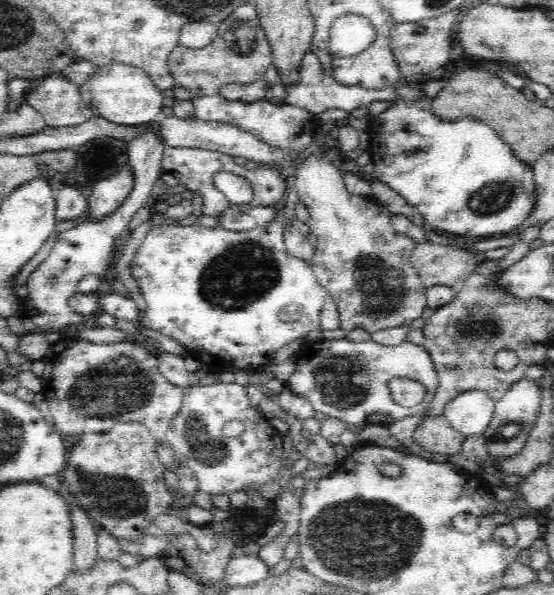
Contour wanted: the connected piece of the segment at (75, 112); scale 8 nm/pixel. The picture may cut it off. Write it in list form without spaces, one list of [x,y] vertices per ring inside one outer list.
[[[58,73],[33,82],[25,99],[51,128],[80,125],[96,113],[93,108],[84,107],[78,86]]]

